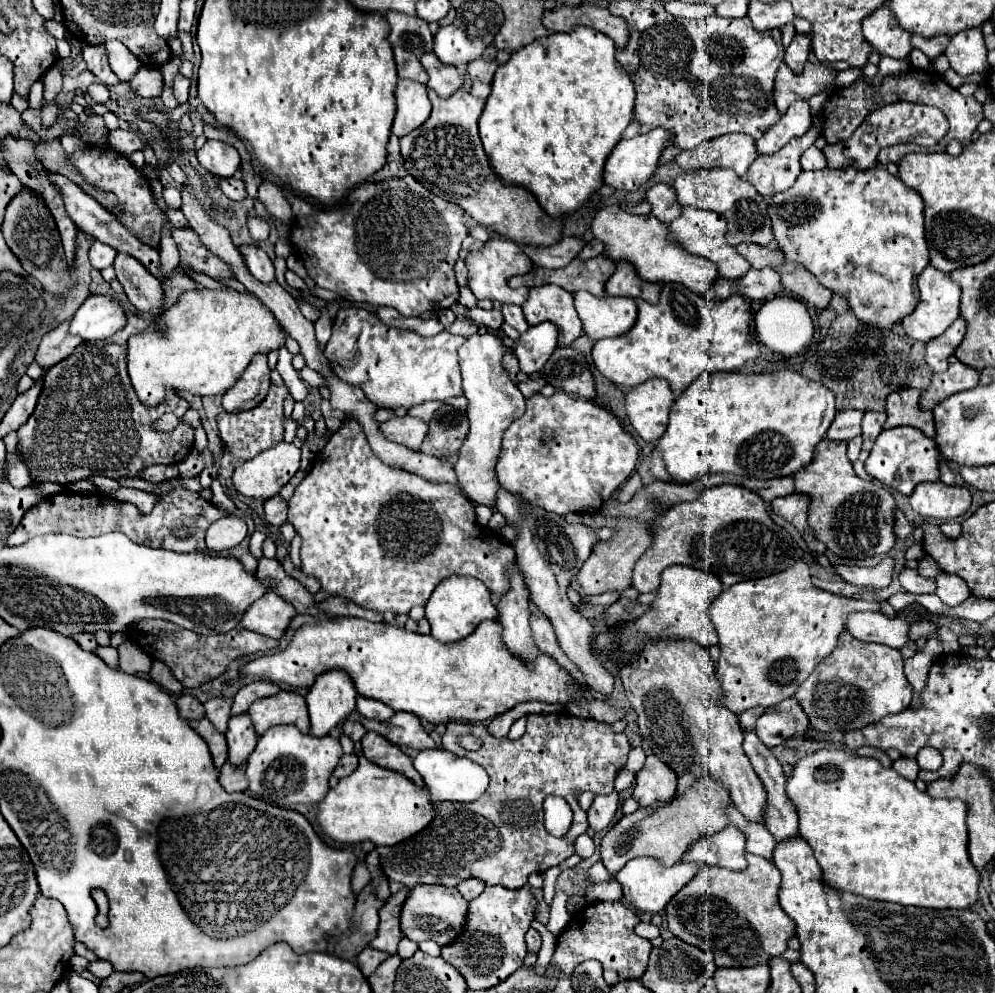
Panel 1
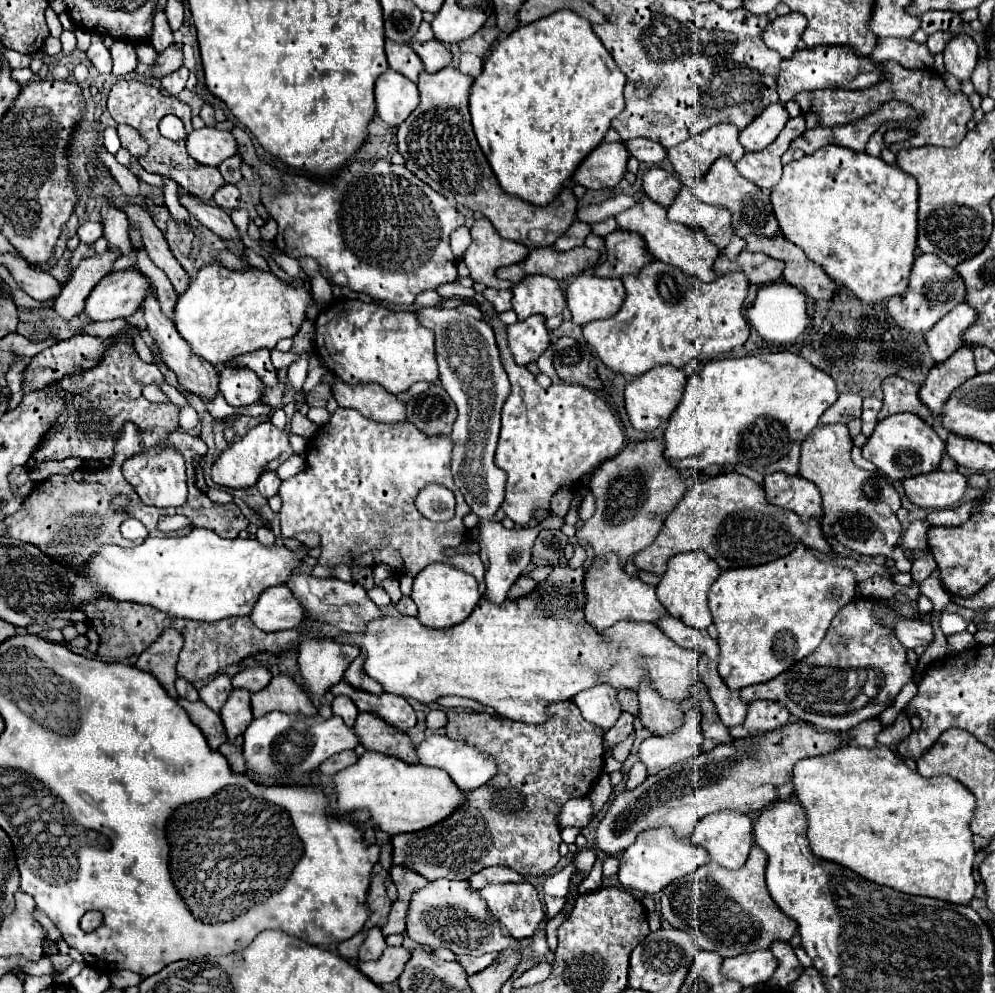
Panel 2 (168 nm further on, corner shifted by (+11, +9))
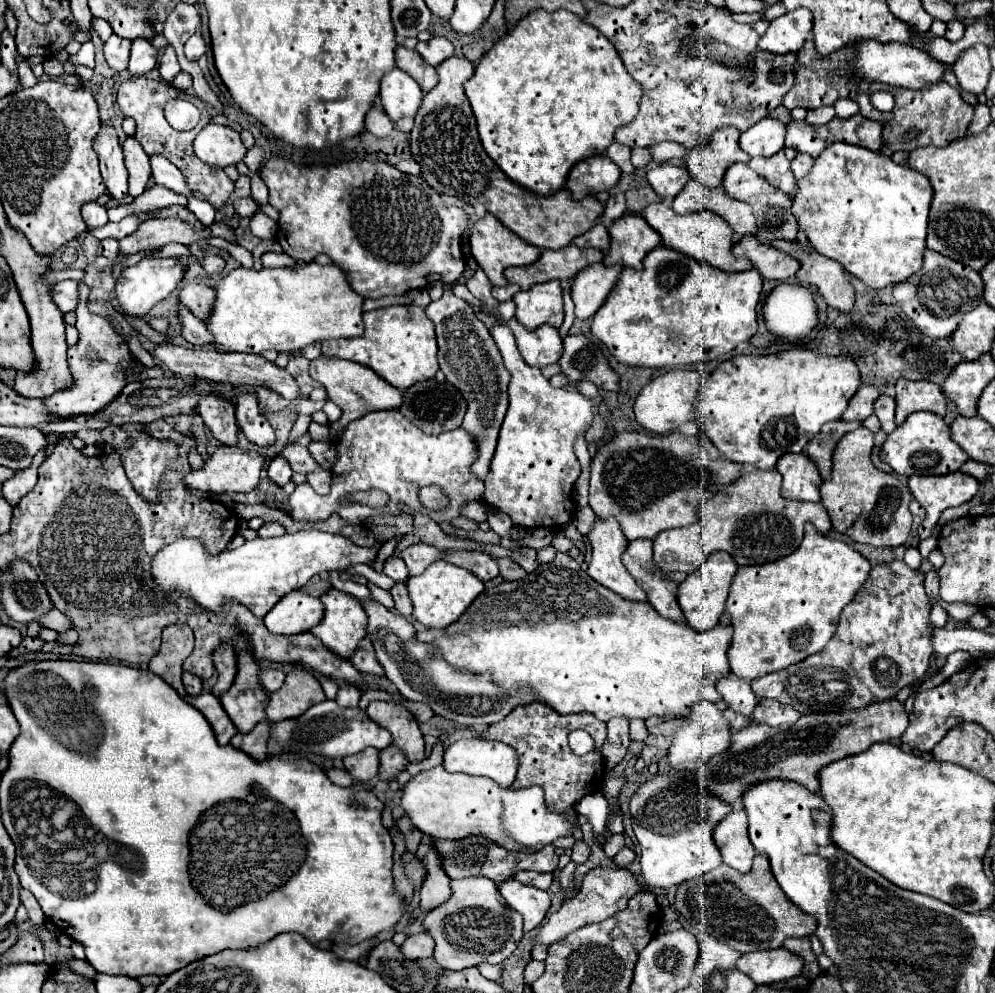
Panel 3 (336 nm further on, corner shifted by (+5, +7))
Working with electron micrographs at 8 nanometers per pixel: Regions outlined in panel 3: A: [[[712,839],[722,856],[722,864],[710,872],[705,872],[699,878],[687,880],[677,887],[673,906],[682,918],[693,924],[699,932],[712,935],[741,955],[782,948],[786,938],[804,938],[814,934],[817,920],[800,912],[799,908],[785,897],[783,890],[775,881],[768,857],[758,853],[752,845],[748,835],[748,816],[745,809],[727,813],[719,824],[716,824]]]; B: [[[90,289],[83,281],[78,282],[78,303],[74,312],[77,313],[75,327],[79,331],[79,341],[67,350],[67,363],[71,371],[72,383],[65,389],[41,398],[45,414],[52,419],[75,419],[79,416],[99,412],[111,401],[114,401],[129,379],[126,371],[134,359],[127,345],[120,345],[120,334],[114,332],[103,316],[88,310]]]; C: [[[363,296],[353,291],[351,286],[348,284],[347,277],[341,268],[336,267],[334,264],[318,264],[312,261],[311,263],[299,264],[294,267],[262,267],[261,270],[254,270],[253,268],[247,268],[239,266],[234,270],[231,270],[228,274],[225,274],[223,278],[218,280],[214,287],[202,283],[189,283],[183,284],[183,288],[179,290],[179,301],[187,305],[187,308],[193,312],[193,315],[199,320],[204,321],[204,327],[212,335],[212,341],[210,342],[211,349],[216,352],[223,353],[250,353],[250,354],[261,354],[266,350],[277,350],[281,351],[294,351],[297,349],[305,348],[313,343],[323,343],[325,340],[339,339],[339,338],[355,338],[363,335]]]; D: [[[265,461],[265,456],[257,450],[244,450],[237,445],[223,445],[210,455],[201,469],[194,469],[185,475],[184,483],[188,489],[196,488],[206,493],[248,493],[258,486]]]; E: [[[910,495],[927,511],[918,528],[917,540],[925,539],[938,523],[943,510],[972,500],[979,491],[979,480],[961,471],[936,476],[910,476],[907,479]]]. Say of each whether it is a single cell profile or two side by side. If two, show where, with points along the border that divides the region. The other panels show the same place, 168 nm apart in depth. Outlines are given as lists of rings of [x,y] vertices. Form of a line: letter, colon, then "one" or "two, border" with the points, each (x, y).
A: two, border (757, 852), (751, 862), (751, 868), (746, 873), (742, 873), (724, 862), (722, 863)
B: one
C: two, border (214, 287), (213, 299), (204, 320)
D: one
E: one

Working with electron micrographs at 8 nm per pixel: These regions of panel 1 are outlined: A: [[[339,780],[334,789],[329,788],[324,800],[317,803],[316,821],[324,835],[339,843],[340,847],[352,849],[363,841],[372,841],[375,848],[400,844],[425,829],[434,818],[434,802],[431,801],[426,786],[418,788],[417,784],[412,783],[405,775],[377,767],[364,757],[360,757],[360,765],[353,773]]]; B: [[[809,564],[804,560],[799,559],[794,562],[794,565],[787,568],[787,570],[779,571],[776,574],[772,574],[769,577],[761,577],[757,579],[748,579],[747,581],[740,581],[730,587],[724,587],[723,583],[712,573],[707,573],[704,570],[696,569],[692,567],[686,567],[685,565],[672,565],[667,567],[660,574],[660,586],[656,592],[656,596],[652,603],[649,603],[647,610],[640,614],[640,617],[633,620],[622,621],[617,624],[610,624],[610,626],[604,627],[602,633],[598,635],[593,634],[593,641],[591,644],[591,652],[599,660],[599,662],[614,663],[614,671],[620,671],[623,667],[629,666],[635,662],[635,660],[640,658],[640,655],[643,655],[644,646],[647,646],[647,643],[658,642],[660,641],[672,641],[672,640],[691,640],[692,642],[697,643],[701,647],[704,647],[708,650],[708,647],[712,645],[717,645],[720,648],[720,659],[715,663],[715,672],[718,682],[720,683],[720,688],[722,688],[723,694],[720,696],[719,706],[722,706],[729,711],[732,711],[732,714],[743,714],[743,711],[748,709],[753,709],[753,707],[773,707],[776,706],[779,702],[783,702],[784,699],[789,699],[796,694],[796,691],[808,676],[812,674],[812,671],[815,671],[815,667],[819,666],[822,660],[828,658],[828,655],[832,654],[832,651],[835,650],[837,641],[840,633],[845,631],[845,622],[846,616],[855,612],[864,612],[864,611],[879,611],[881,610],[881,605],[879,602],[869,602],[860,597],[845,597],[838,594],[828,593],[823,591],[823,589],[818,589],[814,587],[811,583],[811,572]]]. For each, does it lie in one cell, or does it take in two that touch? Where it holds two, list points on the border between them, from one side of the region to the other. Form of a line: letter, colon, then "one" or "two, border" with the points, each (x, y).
A: one
B: two, border (724, 587), (711, 601), (708, 608), (709, 617), (718, 643)

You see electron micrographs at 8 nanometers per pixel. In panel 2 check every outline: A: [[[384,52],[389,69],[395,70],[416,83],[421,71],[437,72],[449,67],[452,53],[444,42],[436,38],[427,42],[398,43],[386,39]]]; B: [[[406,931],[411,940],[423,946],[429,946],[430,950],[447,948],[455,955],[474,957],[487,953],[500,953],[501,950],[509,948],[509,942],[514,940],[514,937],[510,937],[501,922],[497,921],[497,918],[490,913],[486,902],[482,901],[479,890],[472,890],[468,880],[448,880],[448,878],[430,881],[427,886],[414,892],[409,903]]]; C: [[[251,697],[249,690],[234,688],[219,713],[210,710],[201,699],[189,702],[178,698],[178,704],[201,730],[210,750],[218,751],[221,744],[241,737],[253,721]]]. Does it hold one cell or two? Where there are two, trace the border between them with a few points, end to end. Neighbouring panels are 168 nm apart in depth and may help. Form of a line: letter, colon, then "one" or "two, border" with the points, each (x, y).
A: two, border (410, 43), (410, 47), (422, 62), (424, 70)
B: one
C: two, border (218, 713), (224, 727), (228, 740)

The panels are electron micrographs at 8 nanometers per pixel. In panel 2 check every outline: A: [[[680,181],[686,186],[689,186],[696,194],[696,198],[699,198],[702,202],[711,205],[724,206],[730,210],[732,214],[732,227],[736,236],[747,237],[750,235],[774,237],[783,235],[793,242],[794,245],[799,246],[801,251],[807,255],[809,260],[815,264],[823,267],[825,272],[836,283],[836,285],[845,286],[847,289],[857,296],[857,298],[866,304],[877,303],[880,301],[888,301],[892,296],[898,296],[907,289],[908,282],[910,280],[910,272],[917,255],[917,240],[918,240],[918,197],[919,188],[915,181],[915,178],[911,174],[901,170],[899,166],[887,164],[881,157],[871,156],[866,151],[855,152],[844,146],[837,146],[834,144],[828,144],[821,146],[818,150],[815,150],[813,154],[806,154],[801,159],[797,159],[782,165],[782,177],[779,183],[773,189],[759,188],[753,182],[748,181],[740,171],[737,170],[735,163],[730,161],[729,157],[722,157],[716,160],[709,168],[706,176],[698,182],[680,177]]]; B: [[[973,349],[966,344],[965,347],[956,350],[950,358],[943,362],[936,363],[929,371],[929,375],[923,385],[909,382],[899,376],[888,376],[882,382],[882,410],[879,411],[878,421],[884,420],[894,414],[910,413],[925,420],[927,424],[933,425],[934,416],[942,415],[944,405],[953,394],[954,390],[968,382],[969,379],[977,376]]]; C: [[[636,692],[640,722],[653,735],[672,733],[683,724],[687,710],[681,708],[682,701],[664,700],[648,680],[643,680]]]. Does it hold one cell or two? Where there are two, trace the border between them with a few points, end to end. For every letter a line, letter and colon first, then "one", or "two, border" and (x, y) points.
A: two, border (769, 190), (769, 198), (780, 234)
B: two, border (922, 385), (918, 389), (918, 397), (934, 415)
C: one

